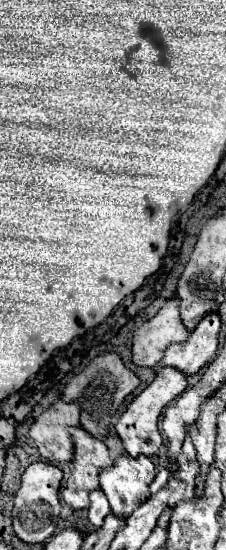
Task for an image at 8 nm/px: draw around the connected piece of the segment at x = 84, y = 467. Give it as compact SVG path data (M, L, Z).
M80 426L70 428L74 438L72 472L64 484L62 500L76 512L88 508L88 494L100 488L98 474L112 464L108 448L102 440L92 438Z

